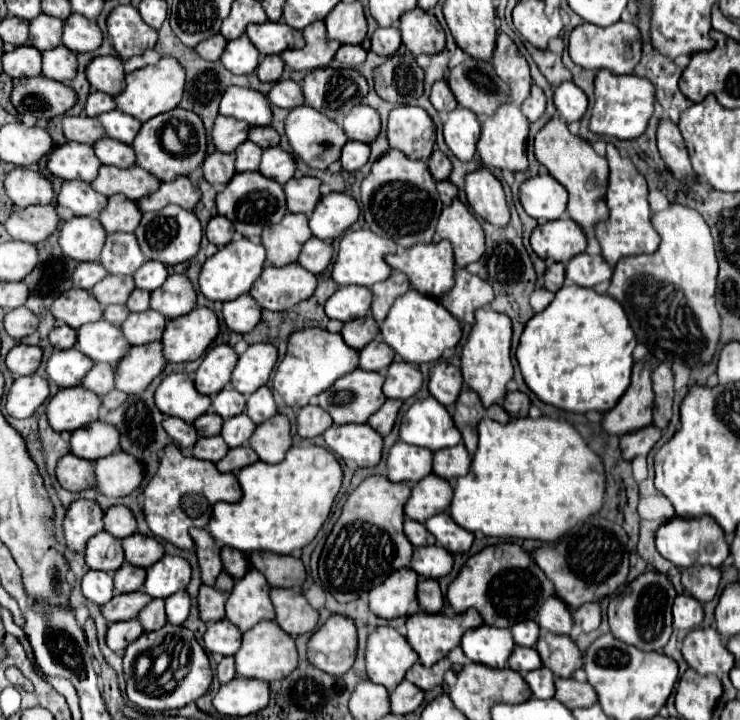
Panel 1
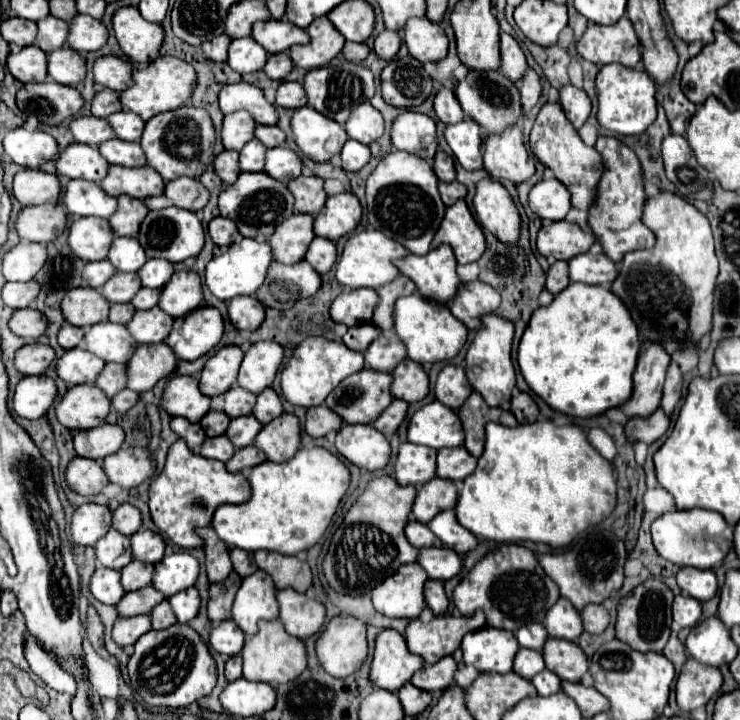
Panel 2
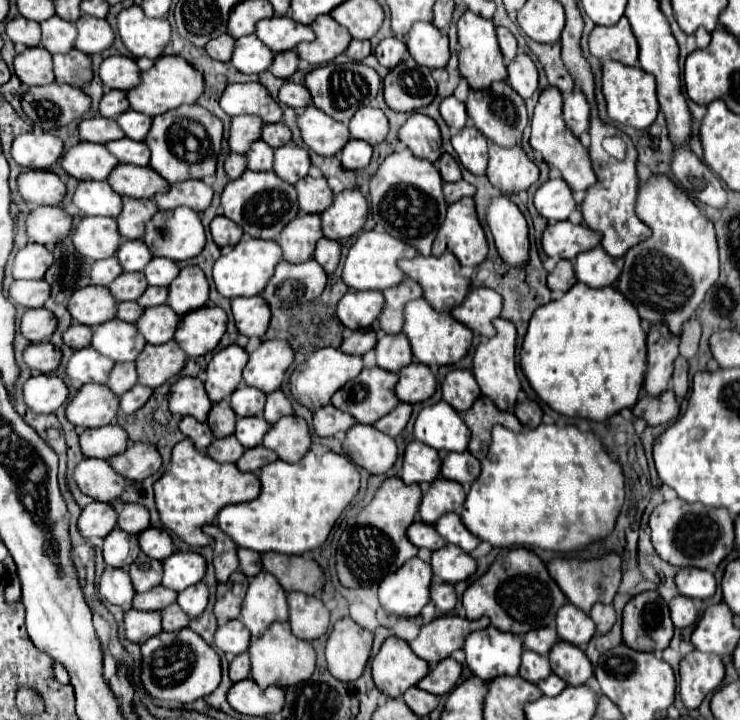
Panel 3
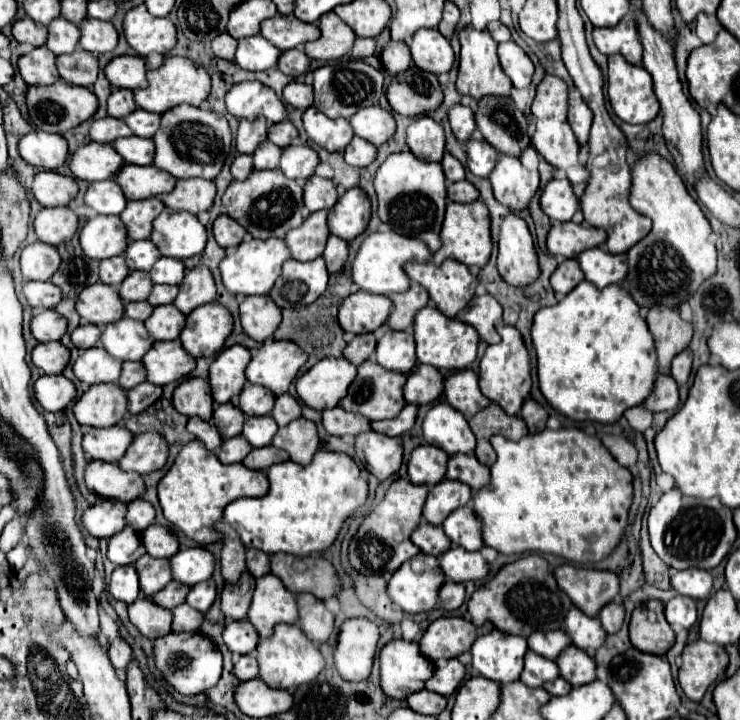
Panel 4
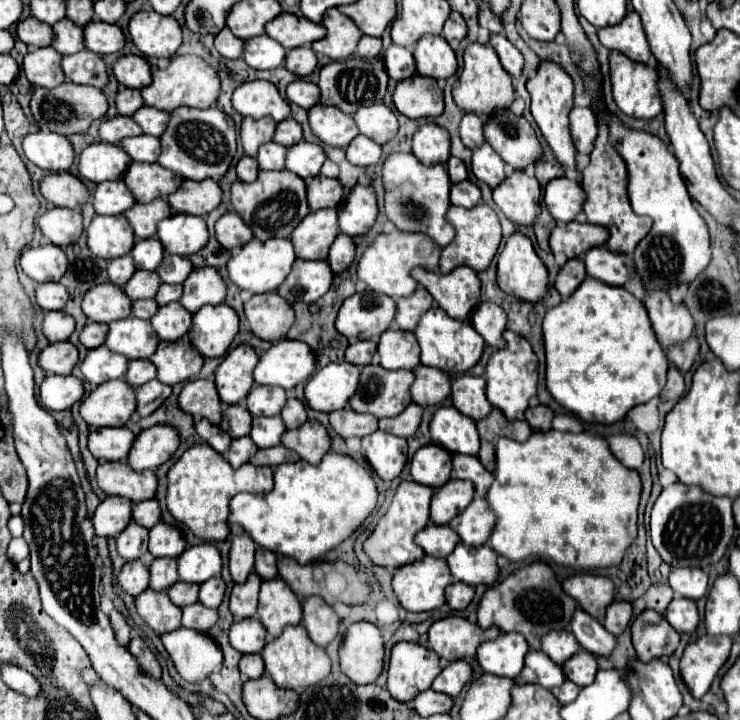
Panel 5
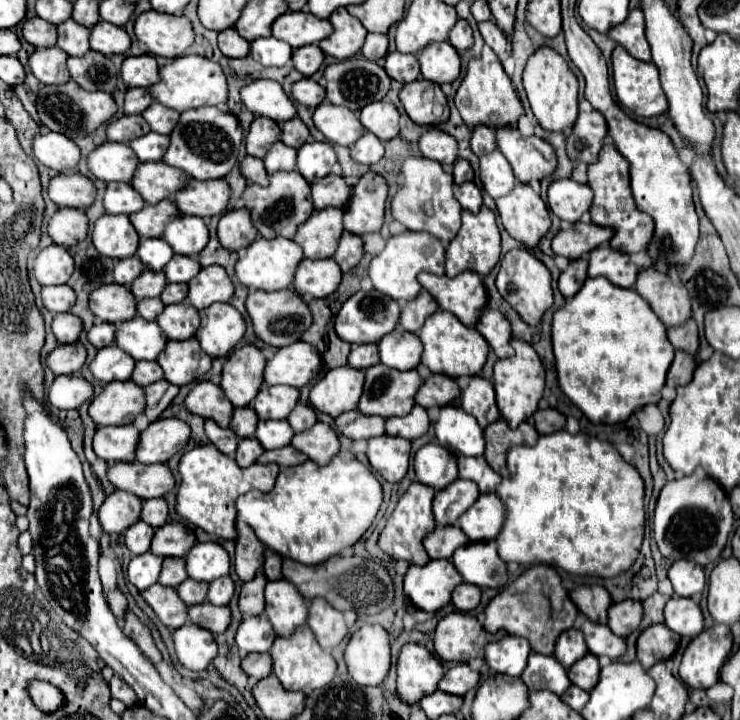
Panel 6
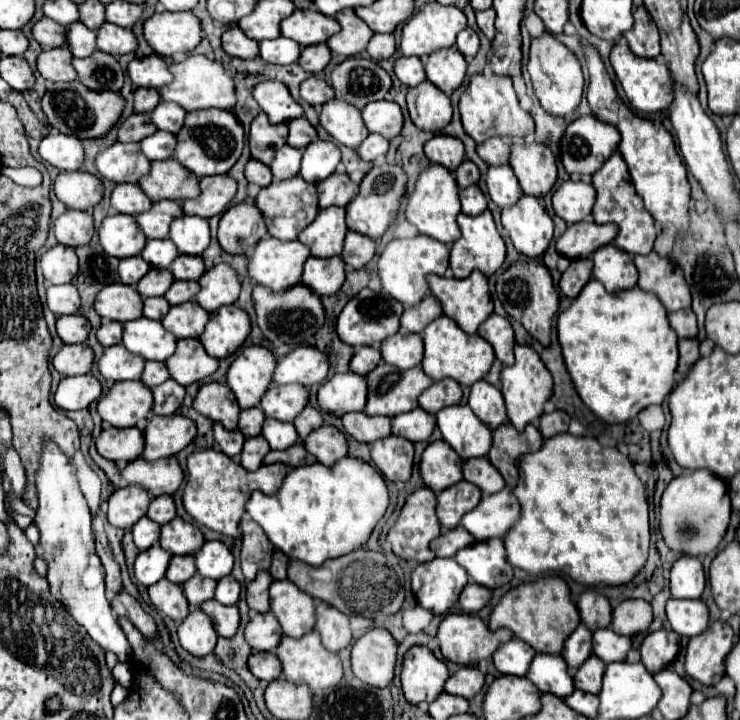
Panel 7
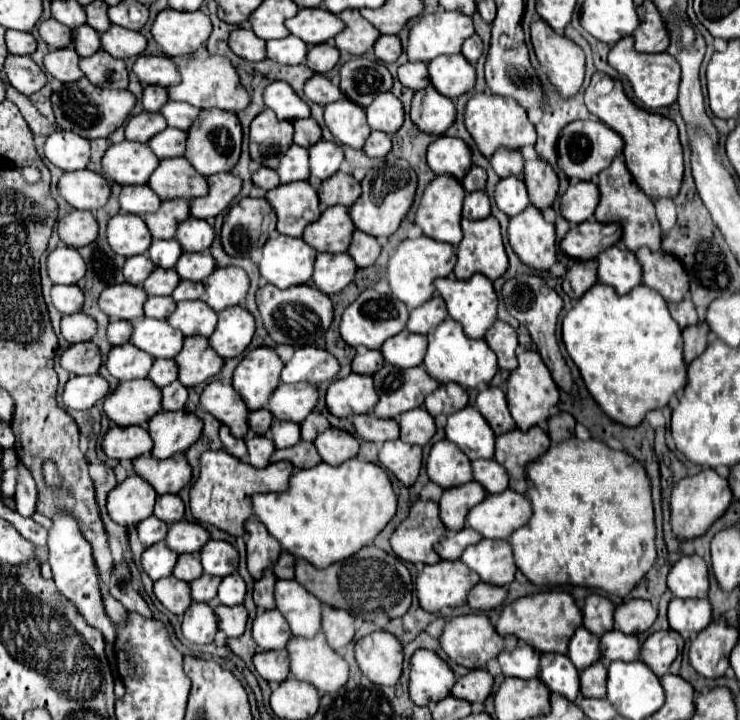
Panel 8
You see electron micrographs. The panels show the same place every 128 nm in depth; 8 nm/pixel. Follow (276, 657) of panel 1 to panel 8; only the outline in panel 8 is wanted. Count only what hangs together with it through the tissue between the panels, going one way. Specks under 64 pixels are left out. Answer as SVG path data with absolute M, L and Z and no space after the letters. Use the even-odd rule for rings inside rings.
M322 632L314 638L292 636L286 650L290 656L290 674L296 680L312 682L322 694L336 692L346 684L348 664L326 644Z

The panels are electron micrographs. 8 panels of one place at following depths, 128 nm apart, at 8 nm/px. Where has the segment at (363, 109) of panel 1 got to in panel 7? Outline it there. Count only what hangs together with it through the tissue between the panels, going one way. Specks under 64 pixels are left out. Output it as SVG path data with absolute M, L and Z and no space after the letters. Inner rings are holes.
M370 102L362 110L362 120L370 132L382 134L386 140L396 138L402 130L402 110L396 102Z

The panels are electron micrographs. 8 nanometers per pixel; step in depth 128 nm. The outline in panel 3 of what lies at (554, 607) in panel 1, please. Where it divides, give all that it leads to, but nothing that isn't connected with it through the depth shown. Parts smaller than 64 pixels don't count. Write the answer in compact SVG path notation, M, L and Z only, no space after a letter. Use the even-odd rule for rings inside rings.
M564 604L556 614L556 630L560 634L560 640L574 646L584 646L594 636L594 628L596 626L592 618L572 604Z

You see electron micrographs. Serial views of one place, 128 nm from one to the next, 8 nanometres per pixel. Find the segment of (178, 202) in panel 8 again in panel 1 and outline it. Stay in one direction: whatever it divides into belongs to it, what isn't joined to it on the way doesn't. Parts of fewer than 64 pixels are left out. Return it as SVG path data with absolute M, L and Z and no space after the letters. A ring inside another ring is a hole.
M114 194L108 198L106 208L100 212L100 222L104 230L110 232L134 232L140 224L136 202L124 198L122 194Z

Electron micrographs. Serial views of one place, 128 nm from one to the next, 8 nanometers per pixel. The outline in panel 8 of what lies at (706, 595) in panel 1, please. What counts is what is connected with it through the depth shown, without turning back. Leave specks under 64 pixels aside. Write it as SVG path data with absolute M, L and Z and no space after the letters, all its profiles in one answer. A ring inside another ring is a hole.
M696 554L682 556L668 574L668 588L678 598L706 598L708 568Z

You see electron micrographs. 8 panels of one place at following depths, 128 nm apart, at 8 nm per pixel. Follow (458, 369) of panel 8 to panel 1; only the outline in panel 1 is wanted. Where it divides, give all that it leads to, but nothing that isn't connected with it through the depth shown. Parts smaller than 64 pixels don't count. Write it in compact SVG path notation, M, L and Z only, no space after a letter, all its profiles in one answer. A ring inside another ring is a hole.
M408 290L392 304L386 320L380 326L384 342L404 360L410 364L424 364L436 362L446 348L454 348L462 338L460 322L430 296L424 296L416 290Z

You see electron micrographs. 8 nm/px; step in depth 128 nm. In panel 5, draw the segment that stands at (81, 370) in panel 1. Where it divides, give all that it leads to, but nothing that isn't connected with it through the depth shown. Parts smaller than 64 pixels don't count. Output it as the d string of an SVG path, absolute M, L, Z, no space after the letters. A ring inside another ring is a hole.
M98 346L94 350L88 350L88 356L80 364L80 370L88 382L102 384L106 380L124 378L128 370L128 358L110 352L106 346Z

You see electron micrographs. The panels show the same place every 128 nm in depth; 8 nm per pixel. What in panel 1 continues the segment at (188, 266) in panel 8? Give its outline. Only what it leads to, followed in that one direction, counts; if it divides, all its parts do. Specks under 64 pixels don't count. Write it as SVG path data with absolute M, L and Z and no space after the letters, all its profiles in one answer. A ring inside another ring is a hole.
M144 262L134 274L136 288L142 288L148 292L162 286L166 278L168 278L168 272L166 272L166 266L162 262Z

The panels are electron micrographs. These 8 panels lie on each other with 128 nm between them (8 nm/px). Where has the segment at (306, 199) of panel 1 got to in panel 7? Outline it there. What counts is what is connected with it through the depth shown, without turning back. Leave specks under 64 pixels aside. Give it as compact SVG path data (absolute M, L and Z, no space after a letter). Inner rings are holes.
M330 174L326 180L316 184L318 190L318 204L320 208L328 206L346 206L358 192L358 184L348 178L348 174Z

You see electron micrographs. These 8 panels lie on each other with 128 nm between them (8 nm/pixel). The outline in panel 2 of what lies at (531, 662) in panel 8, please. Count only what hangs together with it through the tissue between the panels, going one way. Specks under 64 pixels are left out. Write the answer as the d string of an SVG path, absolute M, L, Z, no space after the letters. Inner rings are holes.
M486 626L464 636L462 652L464 662L474 666L476 670L506 674L512 670L512 660L518 652L518 642L512 632Z

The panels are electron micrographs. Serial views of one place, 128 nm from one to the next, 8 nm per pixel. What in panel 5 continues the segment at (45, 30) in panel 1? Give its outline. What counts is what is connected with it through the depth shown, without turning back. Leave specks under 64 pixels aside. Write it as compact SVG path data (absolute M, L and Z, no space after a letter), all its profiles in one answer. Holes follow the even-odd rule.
M62 18L52 26L54 38L52 38L52 48L60 54L76 54L84 48L84 38L82 38L82 28L76 26L70 18Z

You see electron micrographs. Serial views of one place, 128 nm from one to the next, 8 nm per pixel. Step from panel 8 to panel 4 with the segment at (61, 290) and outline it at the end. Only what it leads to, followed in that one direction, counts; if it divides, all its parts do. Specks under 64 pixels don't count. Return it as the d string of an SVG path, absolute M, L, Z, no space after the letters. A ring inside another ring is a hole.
M24 282L22 292L32 308L54 308L62 296L60 288L52 282Z

